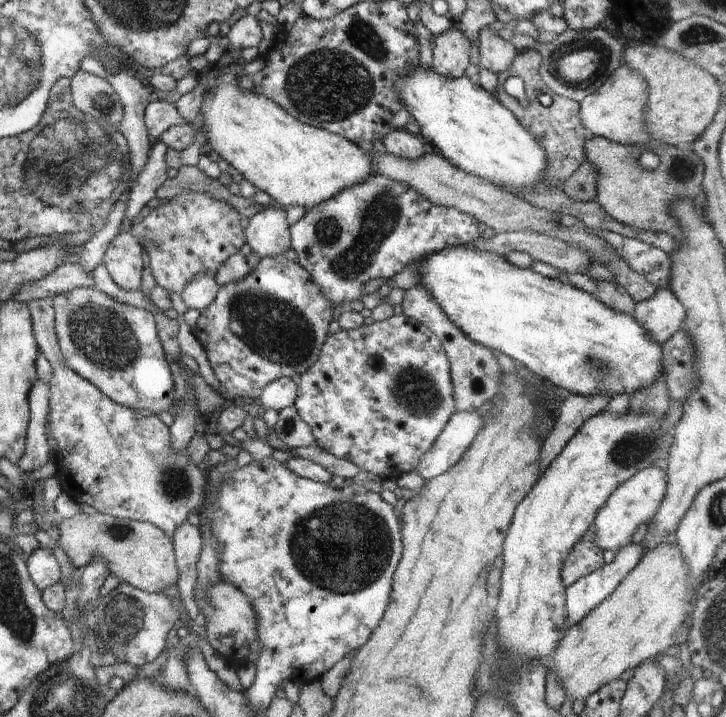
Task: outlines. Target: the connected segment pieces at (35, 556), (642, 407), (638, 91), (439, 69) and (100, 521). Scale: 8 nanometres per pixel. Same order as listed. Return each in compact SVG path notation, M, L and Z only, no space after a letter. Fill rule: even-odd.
M38 548L29 555L32 580L41 591L61 580L60 566L50 549Z
M663 375L658 380L654 380L652 386L640 388L632 392L630 398L629 410L638 410L638 412L652 412L654 416L666 416L668 412L670 396L666 386L666 378Z
M623 62L596 92L586 95L581 100L579 117L590 135L625 145L641 145L651 141L644 124L643 110L646 104L648 104L648 84L644 76L634 72Z
M452 26L435 38L431 69L440 76L460 78L470 66L470 41L462 29Z
M84 512L73 518L61 518L58 523L58 544L74 567L83 568L92 558L102 558L111 574L150 594L162 593L177 584L179 574L172 540L153 524L102 513L89 516Z

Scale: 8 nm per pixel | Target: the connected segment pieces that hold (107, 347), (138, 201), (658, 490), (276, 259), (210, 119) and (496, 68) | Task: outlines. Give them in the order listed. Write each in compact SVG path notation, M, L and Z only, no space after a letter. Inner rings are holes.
M76 287L60 293L51 303L58 348L64 364L72 372L94 384L116 404L156 414L169 412L177 401L175 381L150 311L118 302L90 287Z
M158 140L152 143L148 160L140 176L136 178L130 196L128 196L128 206L126 206L126 216L122 222L122 231L131 230L134 218L138 218L138 213L147 202L156 196L156 190L162 186L172 171L167 168L166 150L168 147L164 142Z
M658 467L644 468L620 484L610 495L610 498L600 508L594 519L594 538L593 541L600 550L610 550L617 552L626 544L632 543L632 538L636 530L642 524L649 524L653 516L658 512L662 499L666 494L667 474L665 470Z
M284 254L266 256L266 258L260 259L256 268L251 270L248 273L248 276L244 276L242 280L228 282L228 284L220 286L218 288L218 292L216 292L216 296L214 296L214 300L212 300L212 302L210 302L204 310L200 310L200 317L191 328L192 333L196 336L206 351L210 367L212 368L216 379L219 381L220 386L218 388L213 387L213 389L216 390L216 392L219 392L220 396L225 398L227 403L233 402L238 396L258 400L260 398L260 394L262 394L262 391L264 390L264 387L266 387L268 383L284 377L297 379L299 375L311 367L311 364L314 364L314 362L318 360L324 341L330 334L328 325L333 320L332 309L332 304L329 303L328 299L324 298L324 294L320 292L320 288L317 286L316 282L314 282L312 276L309 275L309 272L306 272L306 270L304 270L304 268L302 268L296 261L289 260L286 256L284 256Z
M216 66L211 71L199 76L197 82L206 86L202 100L202 128L206 130L206 152L216 159L222 158L234 169L238 170L244 179L266 192L273 198L275 204L287 209L289 206L302 206L310 209L322 202L340 194L344 188L360 184L374 173L374 162L368 151L357 146L351 140L332 134L296 120L276 102L256 94L253 90L244 91L240 88L239 77L233 73L224 72L224 67Z
M484 28L479 35L479 68L490 70L494 74L504 72L516 58L517 49L510 41L504 40L498 32Z

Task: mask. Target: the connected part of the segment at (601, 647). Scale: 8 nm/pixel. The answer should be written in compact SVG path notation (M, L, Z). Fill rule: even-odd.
M662 542L643 554L636 568L622 580L604 602L600 602L582 622L569 626L553 656L552 669L562 684L568 699L586 700L598 688L621 678L624 672L635 670L646 660L661 656L676 647L676 632L684 622L690 604L690 570L676 543Z

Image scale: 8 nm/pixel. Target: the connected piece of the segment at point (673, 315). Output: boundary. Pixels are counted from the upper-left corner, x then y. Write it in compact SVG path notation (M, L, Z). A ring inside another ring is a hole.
M657 289L652 298L635 303L633 315L656 344L664 344L686 320L684 305L668 289Z

